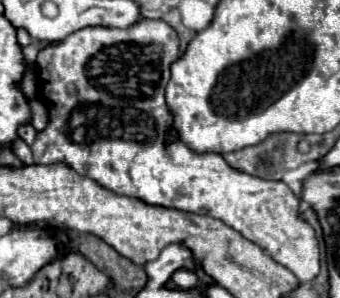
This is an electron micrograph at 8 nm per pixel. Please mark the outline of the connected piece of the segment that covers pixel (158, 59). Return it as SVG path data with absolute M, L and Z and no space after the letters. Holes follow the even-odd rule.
M141 20L125 30L103 26L81 28L69 34L65 40L41 50L37 56L41 86L39 92L43 104L49 110L49 126L37 134L37 140L31 146L35 164L63 162L77 174L89 176L115 194L139 198L153 206L207 214L211 218L223 220L227 226L241 232L247 240L267 250L271 258L289 268L299 278L299 282L311 282L321 270L319 242L315 238L315 230L301 216L299 198L289 190L289 186L285 182L273 182L243 174L241 170L227 166L221 154L199 154L179 140L177 130L173 128L173 114L165 102L165 86L169 82L171 62L179 60L179 56L179 36L163 20ZM69 84L75 84L75 94L67 92Z

